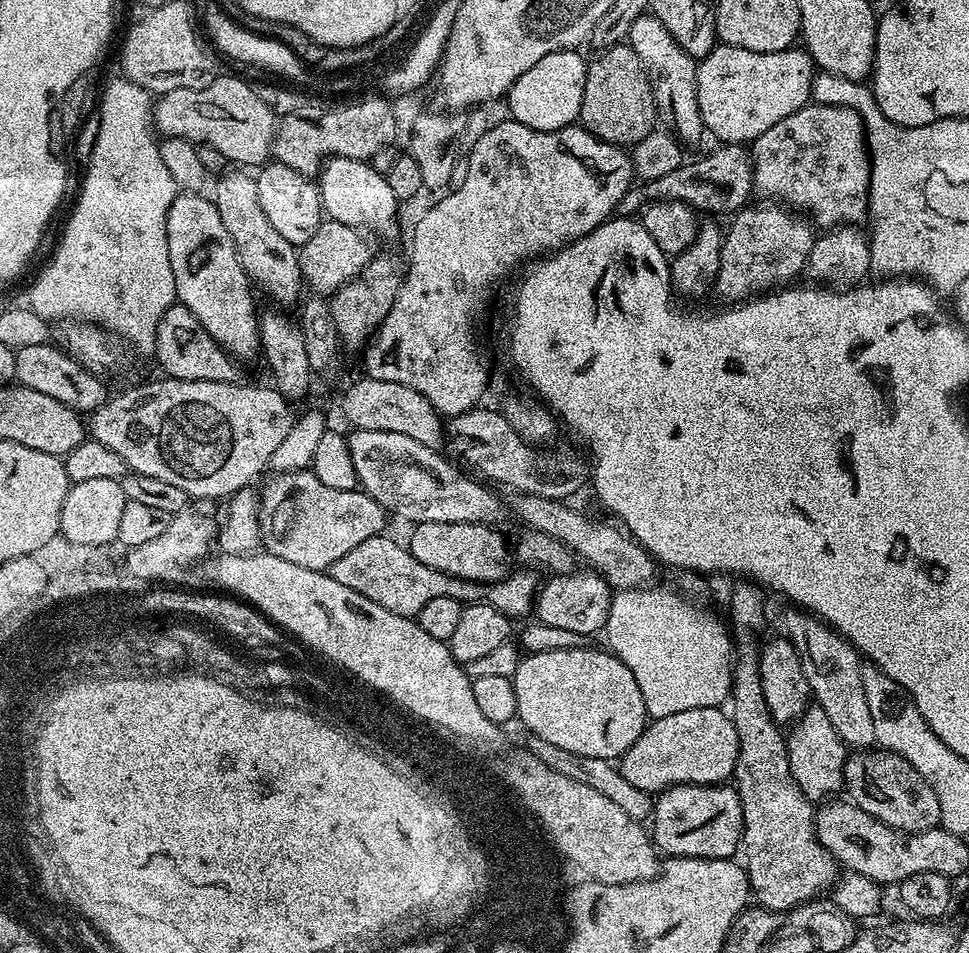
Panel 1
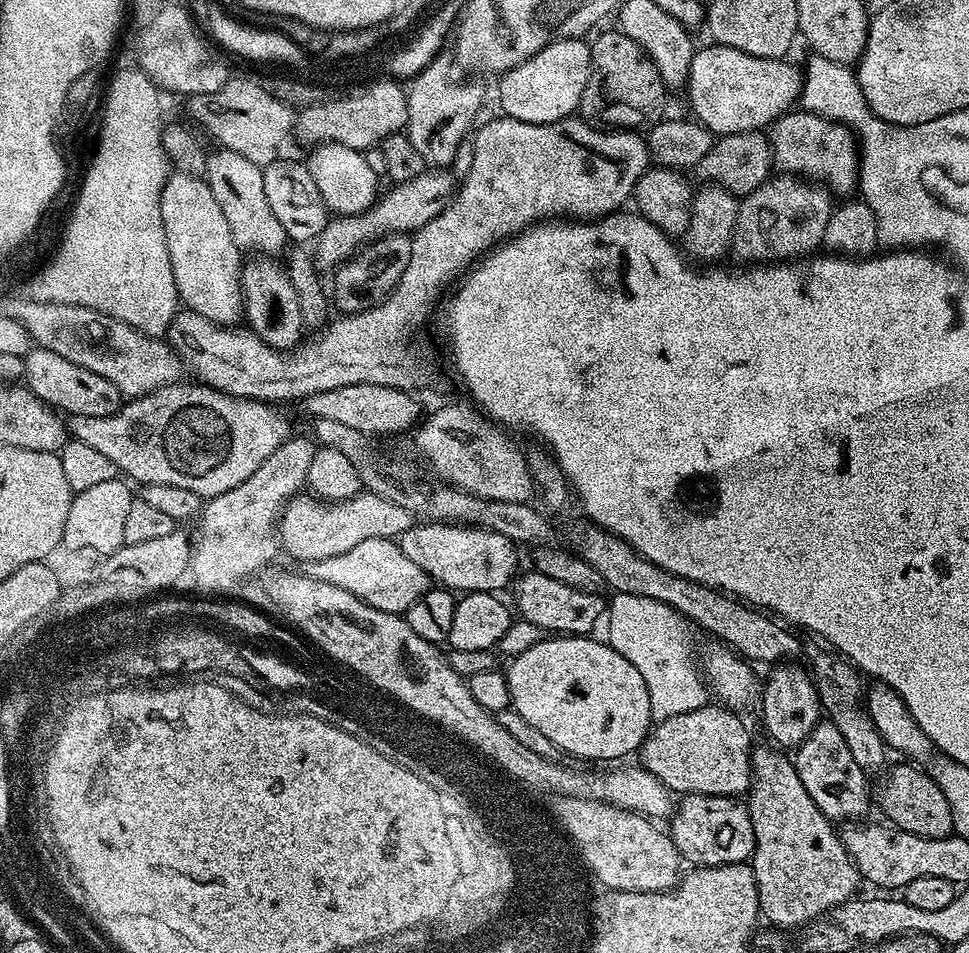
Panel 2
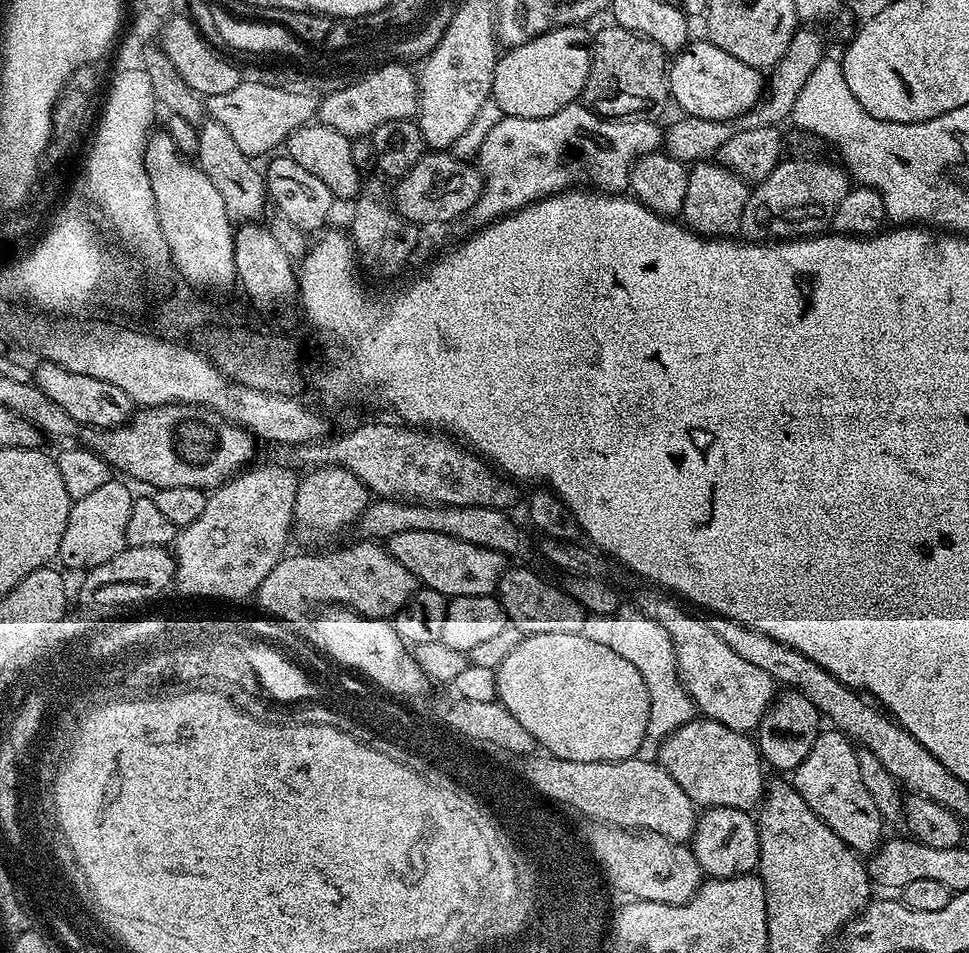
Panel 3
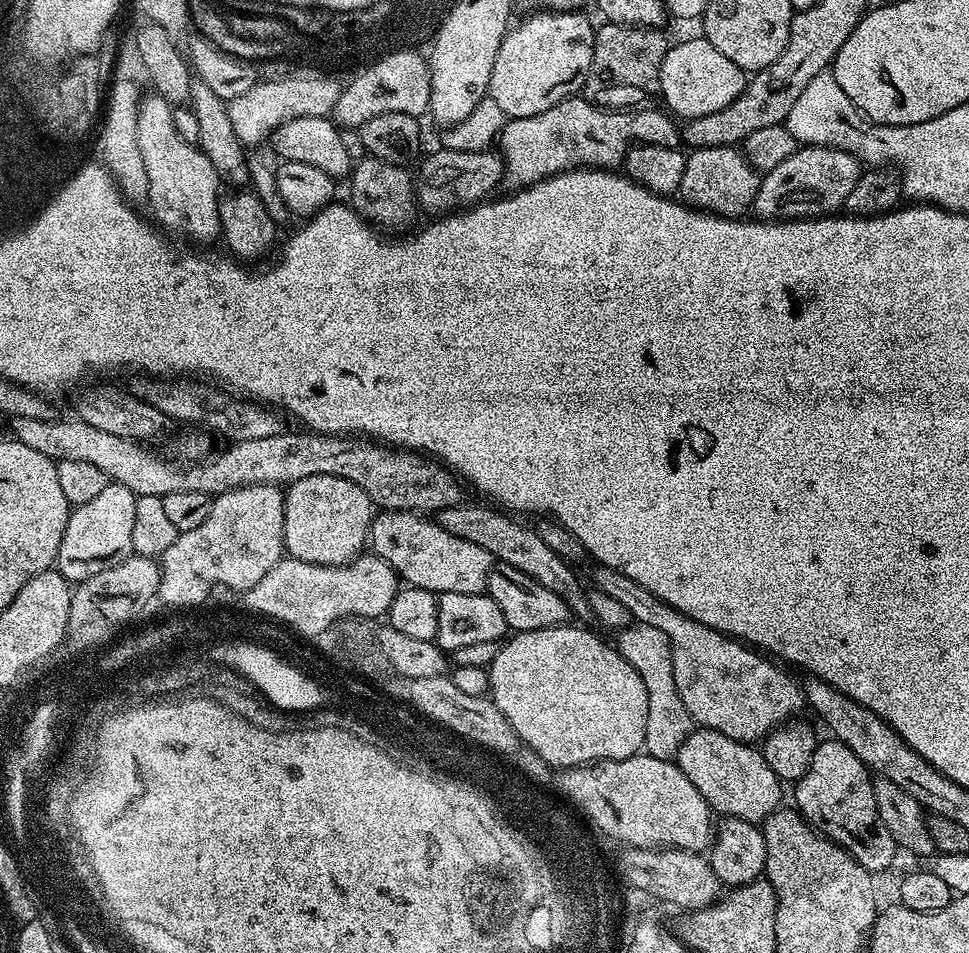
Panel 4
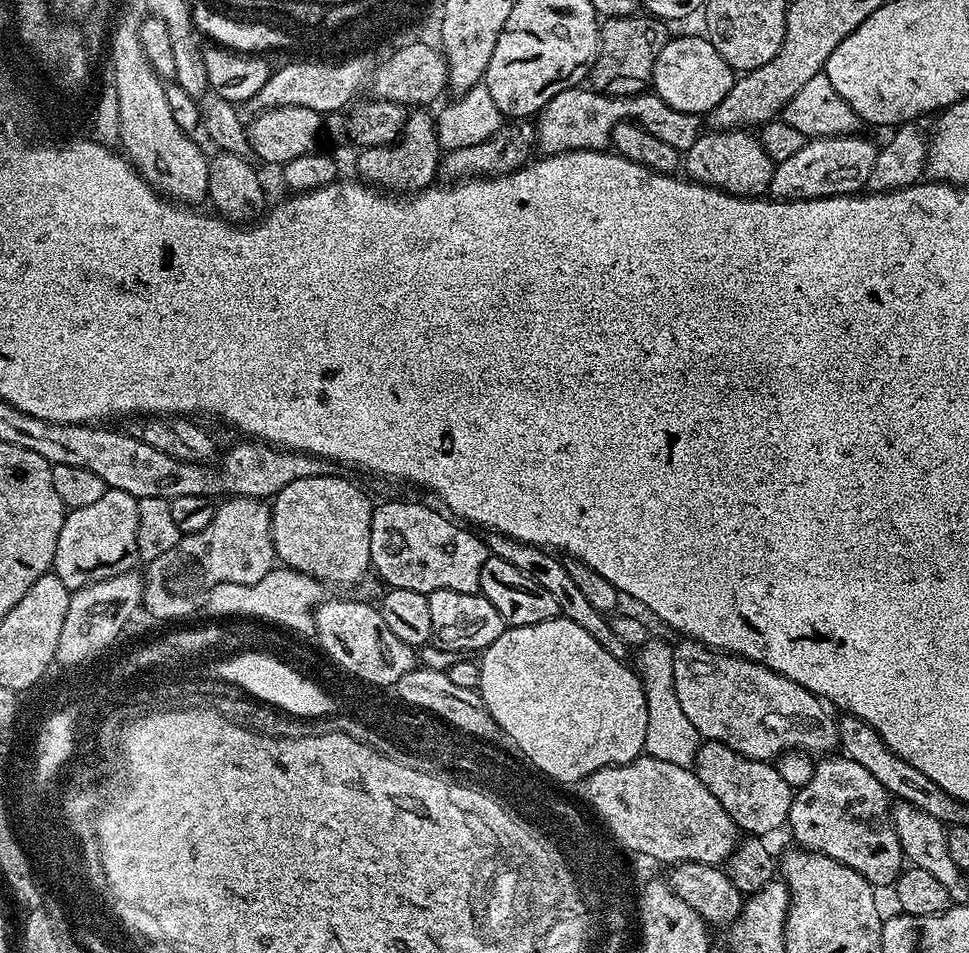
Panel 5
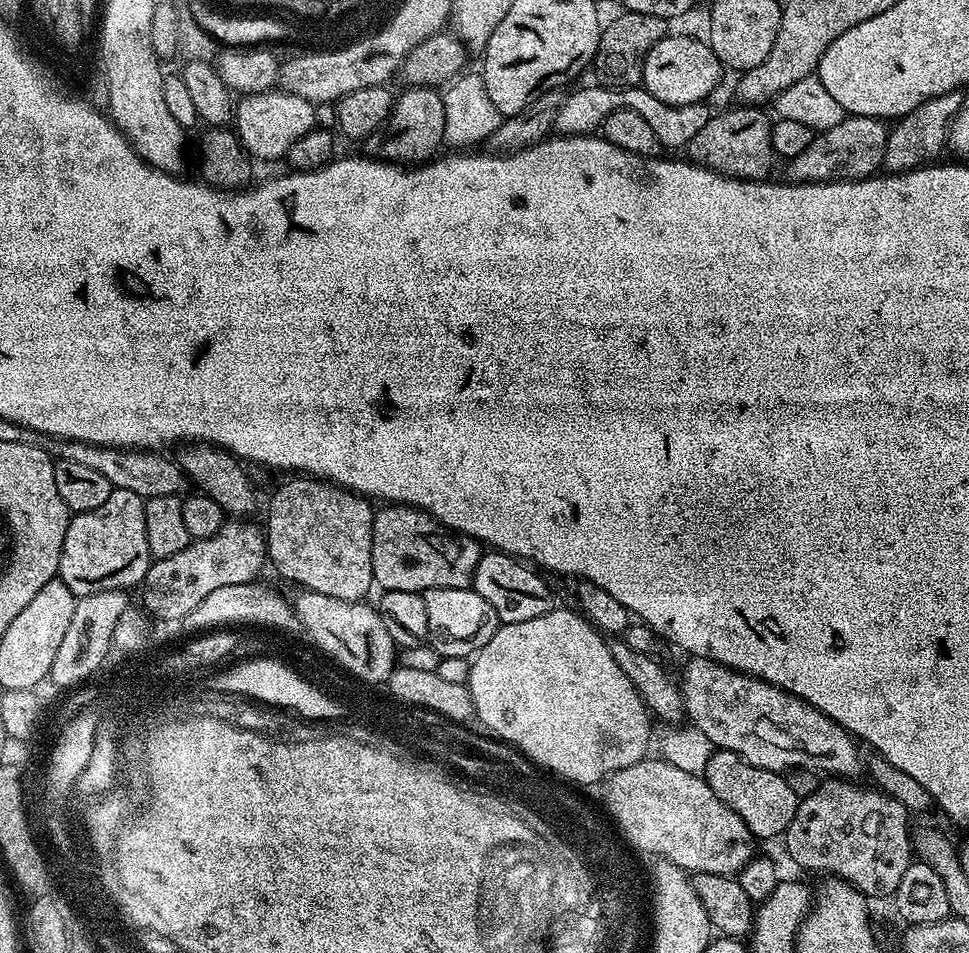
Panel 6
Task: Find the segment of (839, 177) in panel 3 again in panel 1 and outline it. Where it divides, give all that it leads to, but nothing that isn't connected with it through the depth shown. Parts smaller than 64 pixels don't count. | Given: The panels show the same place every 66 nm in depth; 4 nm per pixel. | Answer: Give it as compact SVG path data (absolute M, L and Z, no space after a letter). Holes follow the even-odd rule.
M776 202L749 203L739 209L731 217L732 225L724 232L724 245L720 255L720 269L716 274L714 292L724 299L724 302L743 302L749 298L755 298L763 293L771 292L781 286L793 283L796 275L805 271L812 241L814 228L803 215L793 214L787 207Z

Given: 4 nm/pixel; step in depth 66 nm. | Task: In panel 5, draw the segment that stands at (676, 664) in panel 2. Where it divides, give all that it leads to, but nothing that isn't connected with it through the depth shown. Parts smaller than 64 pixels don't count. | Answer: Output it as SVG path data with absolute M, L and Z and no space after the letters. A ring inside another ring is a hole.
M649 638L635 649L635 667L638 669L640 685L644 687L646 710L648 711L648 725L646 726L646 742L644 752L656 759L687 768L695 761L696 752L700 749L702 737L699 730L690 724L682 710L681 703L674 688L674 658L673 645L664 640Z

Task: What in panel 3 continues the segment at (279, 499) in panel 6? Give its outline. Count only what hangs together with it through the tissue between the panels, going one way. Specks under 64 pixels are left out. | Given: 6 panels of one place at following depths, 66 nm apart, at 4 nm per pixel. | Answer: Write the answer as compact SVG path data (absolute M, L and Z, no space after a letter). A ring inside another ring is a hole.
M327 464L325 468L305 471L299 477L293 506L295 531L300 531L308 540L328 540L331 536L338 535L343 528L355 525L364 515L369 503L367 486L339 464Z

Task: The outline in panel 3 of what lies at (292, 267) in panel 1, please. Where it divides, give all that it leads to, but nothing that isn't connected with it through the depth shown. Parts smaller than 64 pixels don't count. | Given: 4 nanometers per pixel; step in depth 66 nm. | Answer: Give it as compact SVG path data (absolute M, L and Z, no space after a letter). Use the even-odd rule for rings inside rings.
M205 119L199 130L194 160L210 178L210 182L214 182L218 194L222 194L222 202L226 202L226 214L233 222L259 221L265 215L264 204L266 208L266 176L261 166L259 168L256 165L259 163L253 157L242 154L241 148L234 142L234 134L230 134L222 122Z

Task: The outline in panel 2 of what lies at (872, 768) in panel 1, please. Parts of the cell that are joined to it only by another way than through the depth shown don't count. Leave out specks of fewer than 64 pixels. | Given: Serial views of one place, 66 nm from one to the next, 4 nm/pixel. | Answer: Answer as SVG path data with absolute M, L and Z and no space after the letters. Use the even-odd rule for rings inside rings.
M893 763L891 767L887 769L886 775L883 777L885 780L880 784L880 808L884 811L885 818L889 820L887 823L891 825L893 829L901 832L909 832L922 838L940 839L953 835L952 815L950 814L950 804L946 802L946 794L942 794L942 790L938 790L938 786L932 781L927 771L920 769L919 772L919 770L916 769L919 767L913 766L911 763L900 763L904 764L894 765L895 763Z

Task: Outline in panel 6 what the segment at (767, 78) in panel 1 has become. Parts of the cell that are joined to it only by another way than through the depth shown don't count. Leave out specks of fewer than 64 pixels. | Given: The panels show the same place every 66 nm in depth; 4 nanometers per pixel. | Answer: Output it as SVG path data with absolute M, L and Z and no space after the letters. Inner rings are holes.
M669 34L661 38L646 54L642 87L650 94L654 94L654 98L658 98L658 102L666 102L670 106L699 104L707 101L709 99L707 96L719 86L720 72L722 73L720 60L714 54L712 47L703 39L695 40L692 36L675 36L675 34Z

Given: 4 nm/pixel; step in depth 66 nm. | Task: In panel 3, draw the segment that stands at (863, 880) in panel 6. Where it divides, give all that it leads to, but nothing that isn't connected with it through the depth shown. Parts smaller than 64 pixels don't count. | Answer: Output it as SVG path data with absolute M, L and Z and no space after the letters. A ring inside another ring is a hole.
M824 730L816 737L810 754L802 758L802 766L791 773L790 783L802 794L806 806L851 846L857 854L871 854L880 847L885 835L886 822L874 806L874 798L866 794L866 785L862 783L862 774L858 770L857 749L852 740L837 730Z

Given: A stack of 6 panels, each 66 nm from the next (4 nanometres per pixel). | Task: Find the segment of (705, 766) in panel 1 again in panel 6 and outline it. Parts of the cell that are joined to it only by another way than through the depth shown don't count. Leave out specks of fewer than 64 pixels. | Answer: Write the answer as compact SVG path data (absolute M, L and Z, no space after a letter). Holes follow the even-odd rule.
M722 748L713 751L702 777L722 800L724 807L734 810L734 814L738 814L738 818L746 822L757 841L783 837L796 813L798 798L781 773L762 770L734 754L729 748Z

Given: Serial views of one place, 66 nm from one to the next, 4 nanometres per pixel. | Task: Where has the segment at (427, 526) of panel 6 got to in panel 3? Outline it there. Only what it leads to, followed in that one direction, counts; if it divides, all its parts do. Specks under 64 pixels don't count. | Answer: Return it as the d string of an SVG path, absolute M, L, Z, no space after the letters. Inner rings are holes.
M410 530L395 532L387 537L388 553L410 574L414 574L423 587L433 588L449 598L454 596L490 596L500 581L506 567L506 557L502 552L462 542L446 534L434 534L430 530Z

